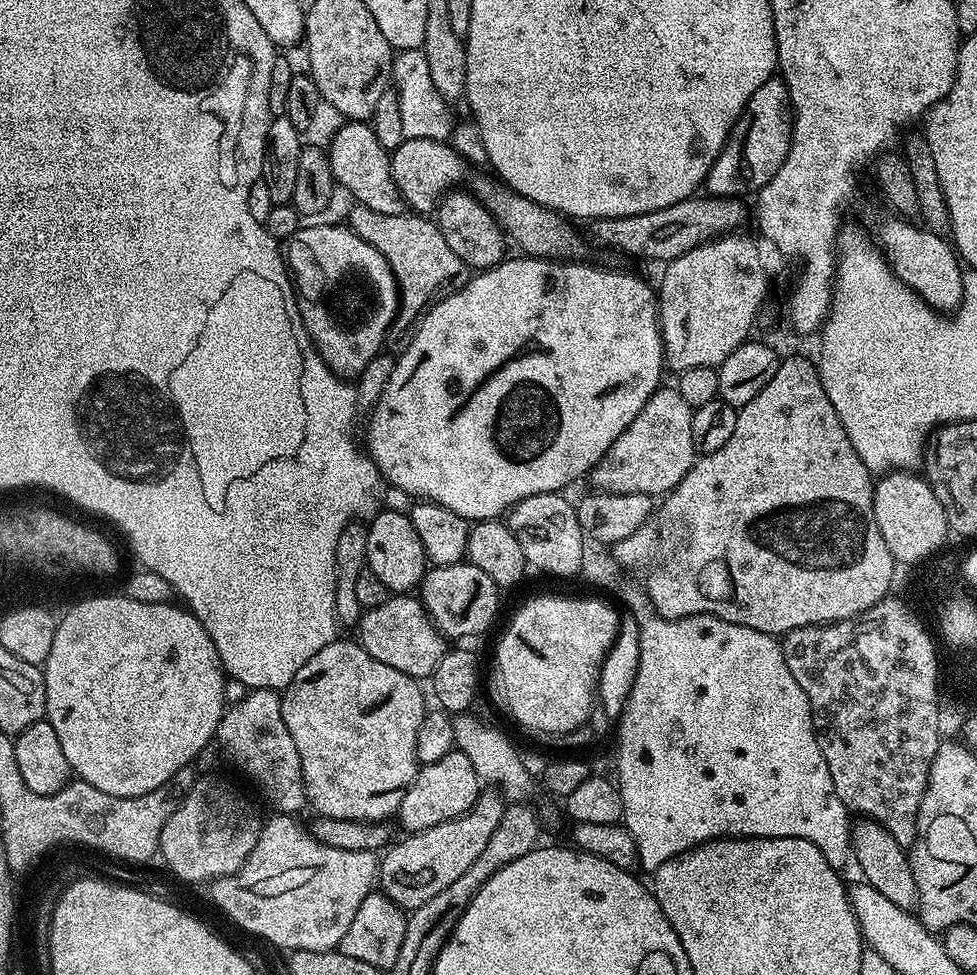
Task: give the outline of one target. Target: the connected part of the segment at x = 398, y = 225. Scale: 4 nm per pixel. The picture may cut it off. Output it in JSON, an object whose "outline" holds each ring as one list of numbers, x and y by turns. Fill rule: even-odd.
{"outline":[[352,206,346,224,367,244,380,251,394,274,396,287,400,289,400,307,384,335,384,343,389,353,404,352,406,346,410,346,417,324,437,302,462,287,469,279,470,269,458,254,454,254,454,250,450,250,450,246,446,246,446,238,442,238,435,219,427,215,387,216,363,206]]}

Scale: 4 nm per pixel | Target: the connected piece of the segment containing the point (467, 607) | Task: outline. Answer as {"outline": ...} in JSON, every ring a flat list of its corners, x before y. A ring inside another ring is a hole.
{"outline":[[467,562,442,566,432,566,424,573,418,585,418,599,423,604,428,617,441,636,476,636,484,632,496,620,496,611,500,608,501,589,496,587,494,578,490,578,478,566]]}

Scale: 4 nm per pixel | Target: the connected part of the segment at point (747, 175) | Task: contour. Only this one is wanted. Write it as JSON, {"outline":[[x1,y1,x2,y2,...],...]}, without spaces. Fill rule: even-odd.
{"outline":[[773,78,762,82,750,102,746,102,744,113,736,120,724,149,718,154,714,166,708,171,703,187,709,196,729,198,751,197,760,191,774,174,778,166,786,162,786,154,792,145,792,103,788,100,788,87,783,79]]}

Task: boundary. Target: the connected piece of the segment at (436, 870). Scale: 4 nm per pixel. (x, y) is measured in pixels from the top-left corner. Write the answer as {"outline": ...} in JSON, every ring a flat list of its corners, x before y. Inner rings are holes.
{"outline":[[484,790,469,812,450,818,450,822,438,822,438,826,430,826,421,832,409,832,403,837,405,840,397,839,379,857,379,891,405,910,430,902,434,894,442,894,450,882,462,878,462,874,474,866,478,854,482,854,486,842,494,835,498,822,502,822,505,811,505,797,499,791]]}

